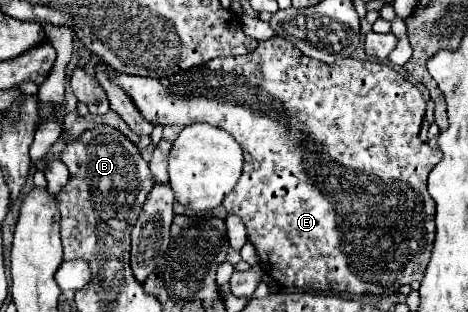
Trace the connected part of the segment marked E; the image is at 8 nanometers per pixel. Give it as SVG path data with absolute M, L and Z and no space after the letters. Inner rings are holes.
M273 36L267 42L259 42L259 46L245 56L223 56L213 58L211 62L203 66L195 66L187 72L175 74L171 78L139 78L139 76L127 76L127 74L113 74L113 84L123 88L127 96L131 96L135 108L143 114L143 118L151 124L161 126L189 126L197 122L207 122L213 126L219 126L227 130L243 148L243 174L237 182L237 186L231 190L231 194L225 198L223 206L229 214L235 214L243 220L247 228L249 242L257 248L259 266L267 276L271 276L281 288L311 288L311 290L335 290L335 292L347 292L355 296L379 296L379 294L395 294L401 286L419 282L425 274L425 268L429 264L431 256L431 244L435 240L435 202L431 200L427 192L427 176L433 168L433 162L439 162L443 154L437 148L431 148L429 144L423 144L419 140L419 128L421 120L425 116L425 98L413 86L407 78L403 78L397 70L391 66L383 66L371 60L353 60L345 58L335 64L325 64L319 60L311 60L299 52L289 40L281 36ZM309 154L315 154L315 172L311 172Z

